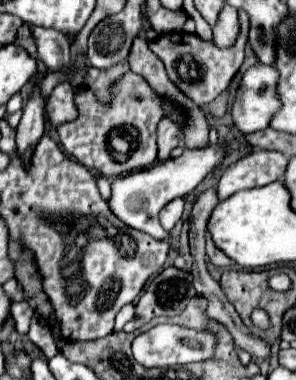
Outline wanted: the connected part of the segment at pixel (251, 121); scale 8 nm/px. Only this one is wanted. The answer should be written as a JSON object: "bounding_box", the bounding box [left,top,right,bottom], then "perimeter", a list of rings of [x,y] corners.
{"bounding_box":[232,66,280,134],"perimeter":[[[254,66],[254,68],[248,68],[246,74],[242,76],[242,82],[240,82],[240,88],[236,92],[236,100],[234,100],[234,106],[232,106],[232,118],[234,118],[234,124],[238,126],[240,132],[244,134],[250,134],[250,132],[258,132],[258,130],[266,130],[270,126],[270,120],[274,118],[274,114],[280,110],[280,98],[276,96],[276,90],[278,90],[278,70],[274,66]]]}

